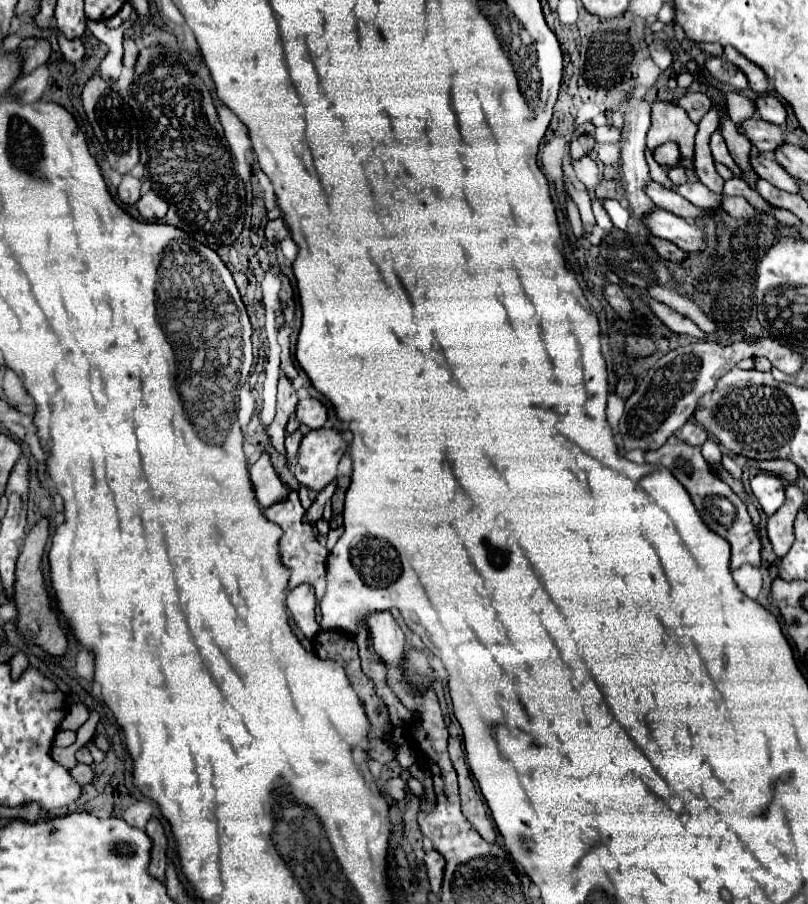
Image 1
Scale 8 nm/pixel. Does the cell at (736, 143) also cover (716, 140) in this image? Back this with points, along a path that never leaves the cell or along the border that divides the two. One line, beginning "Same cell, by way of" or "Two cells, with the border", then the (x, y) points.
Two cells, with the border (718, 129), (727, 144), (727, 149), (733, 161), (741, 168), (743, 177)

